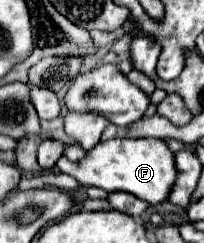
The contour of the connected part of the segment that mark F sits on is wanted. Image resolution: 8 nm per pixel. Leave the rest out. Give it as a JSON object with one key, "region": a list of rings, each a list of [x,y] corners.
{"region":[[[109,139],[97,143],[79,163],[71,163],[67,157],[57,161],[61,173],[75,177],[85,187],[101,187],[109,193],[125,191],[151,205],[167,199],[175,181],[173,153],[161,139]]]}

